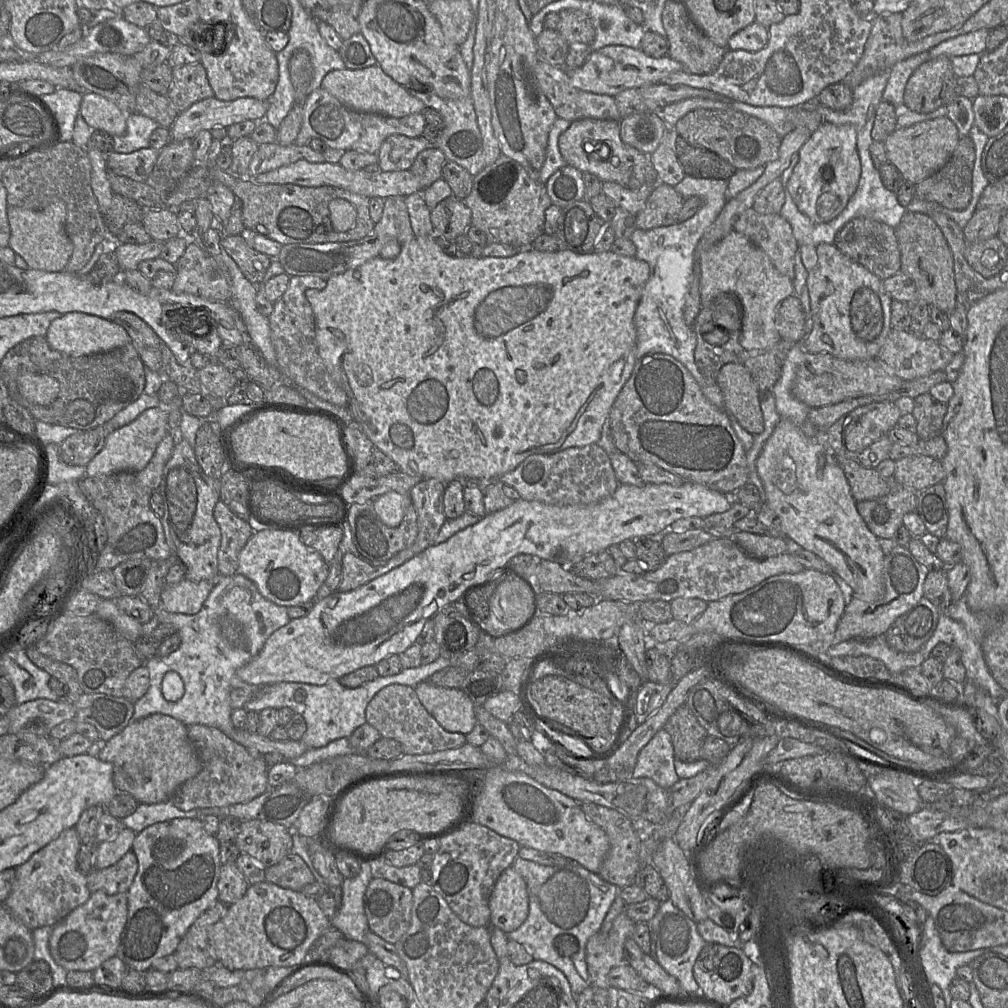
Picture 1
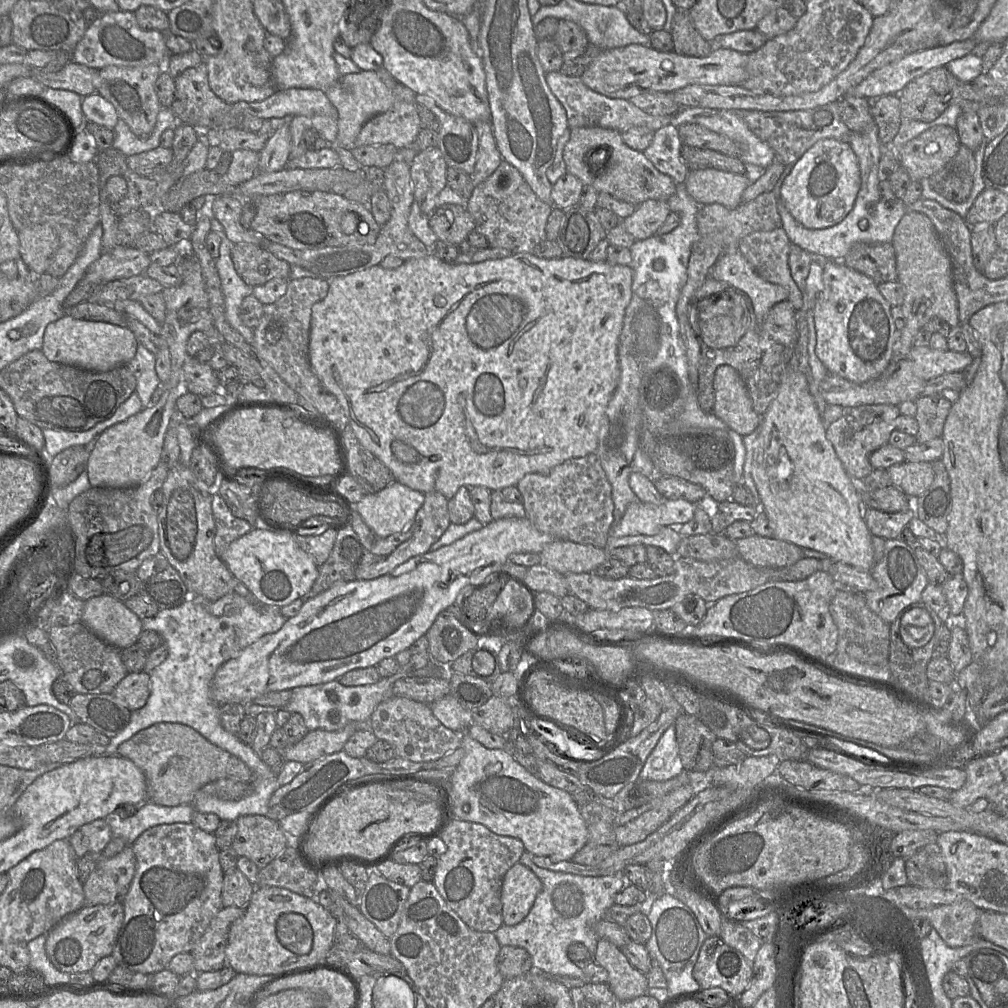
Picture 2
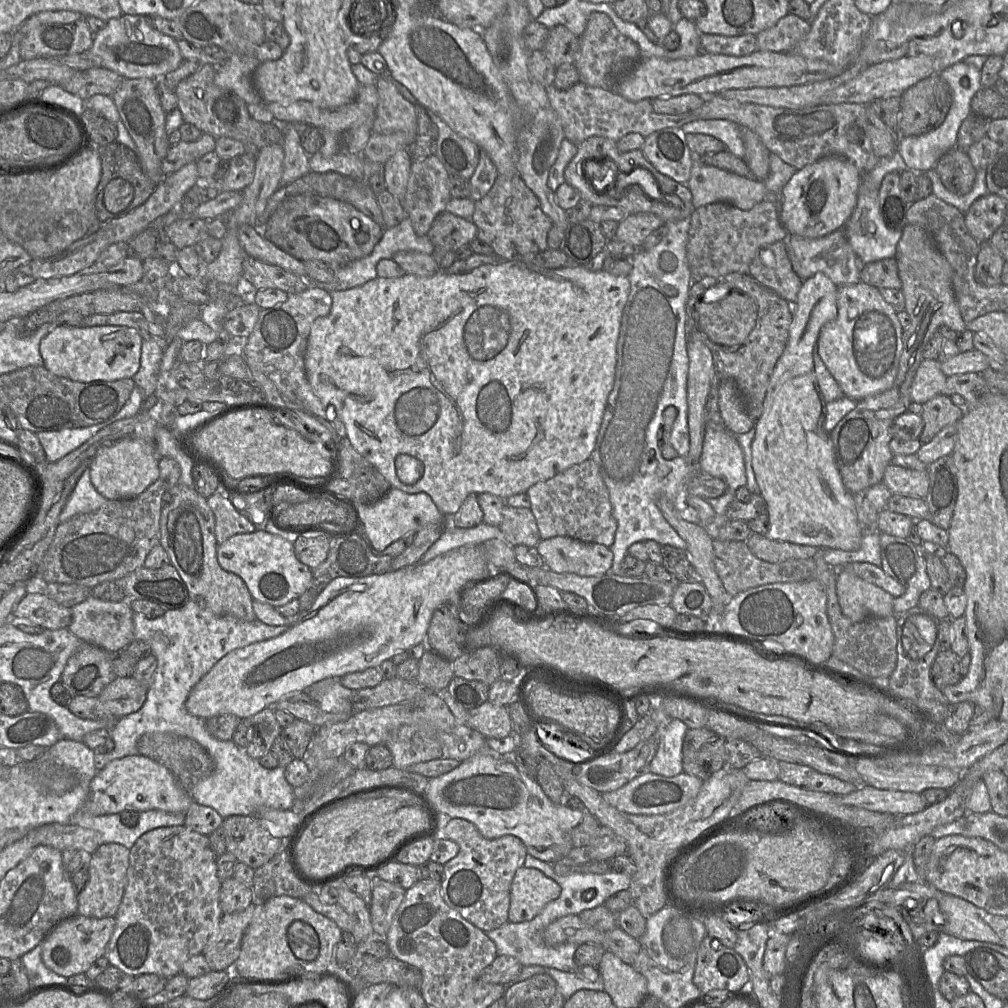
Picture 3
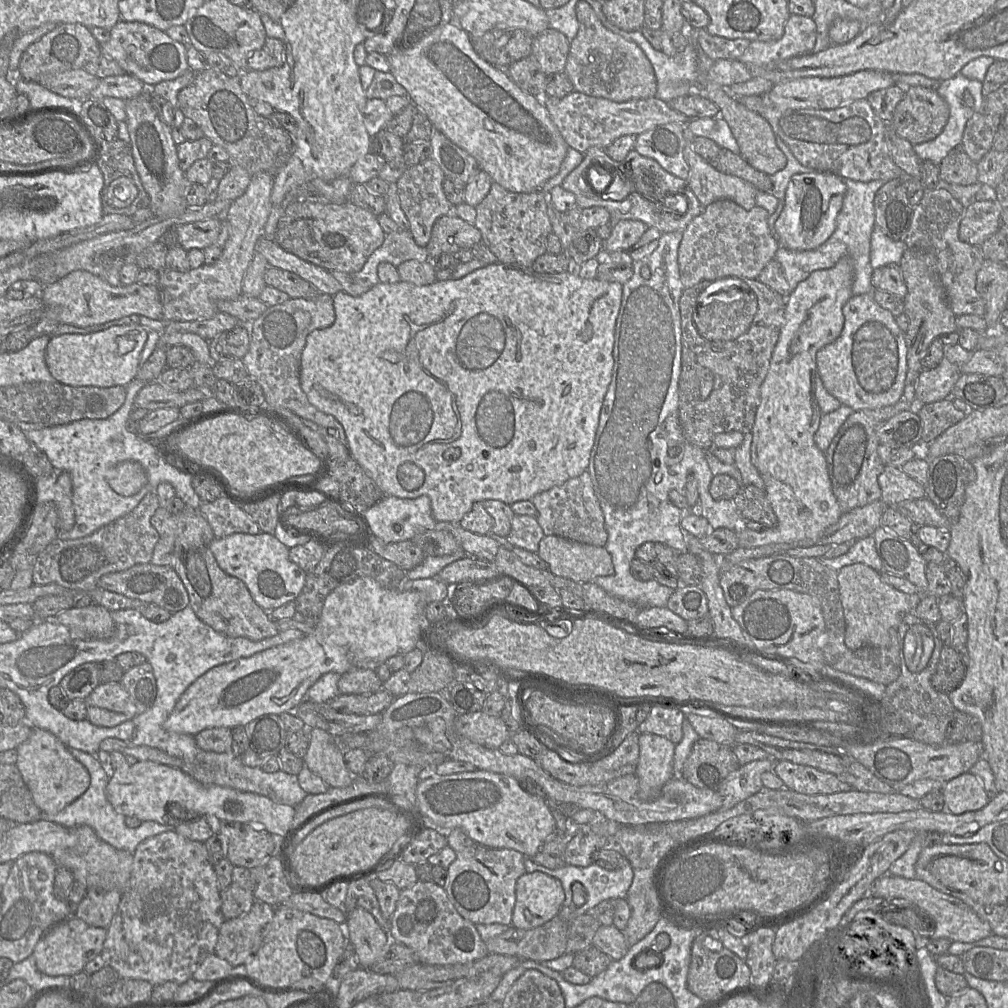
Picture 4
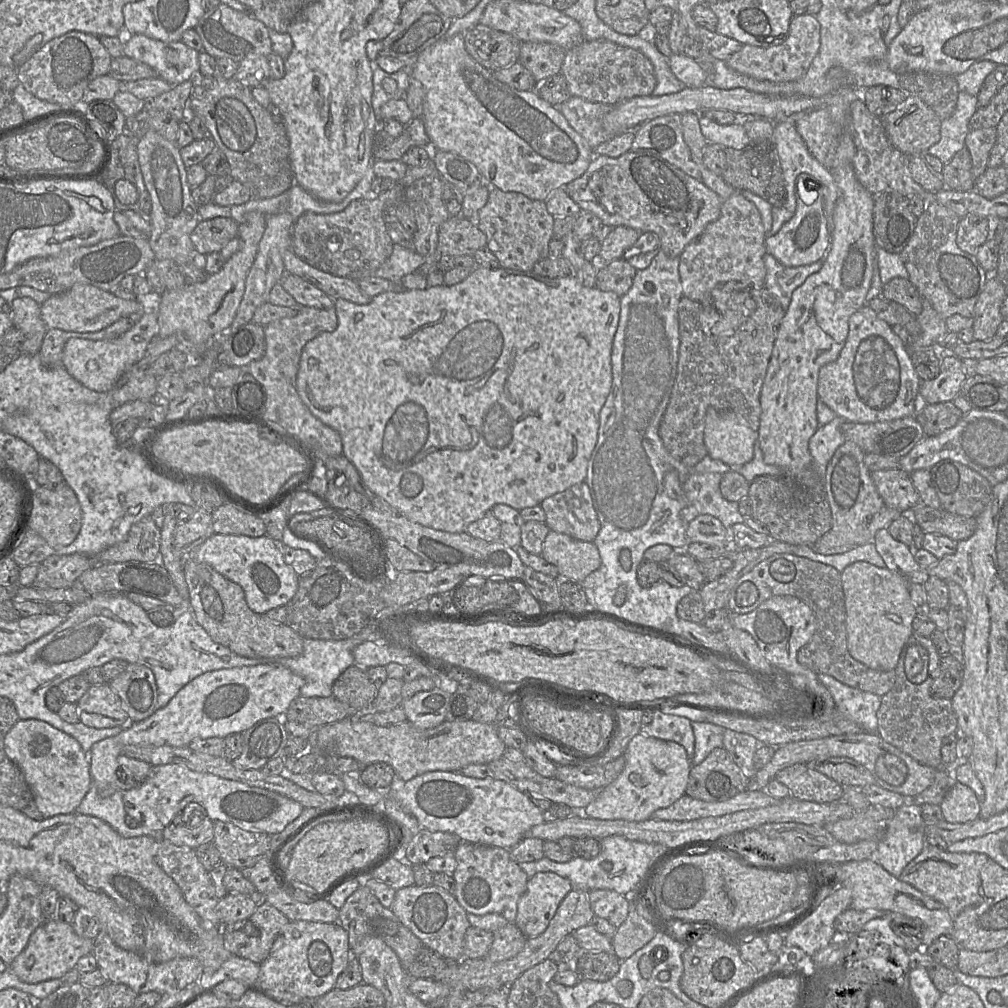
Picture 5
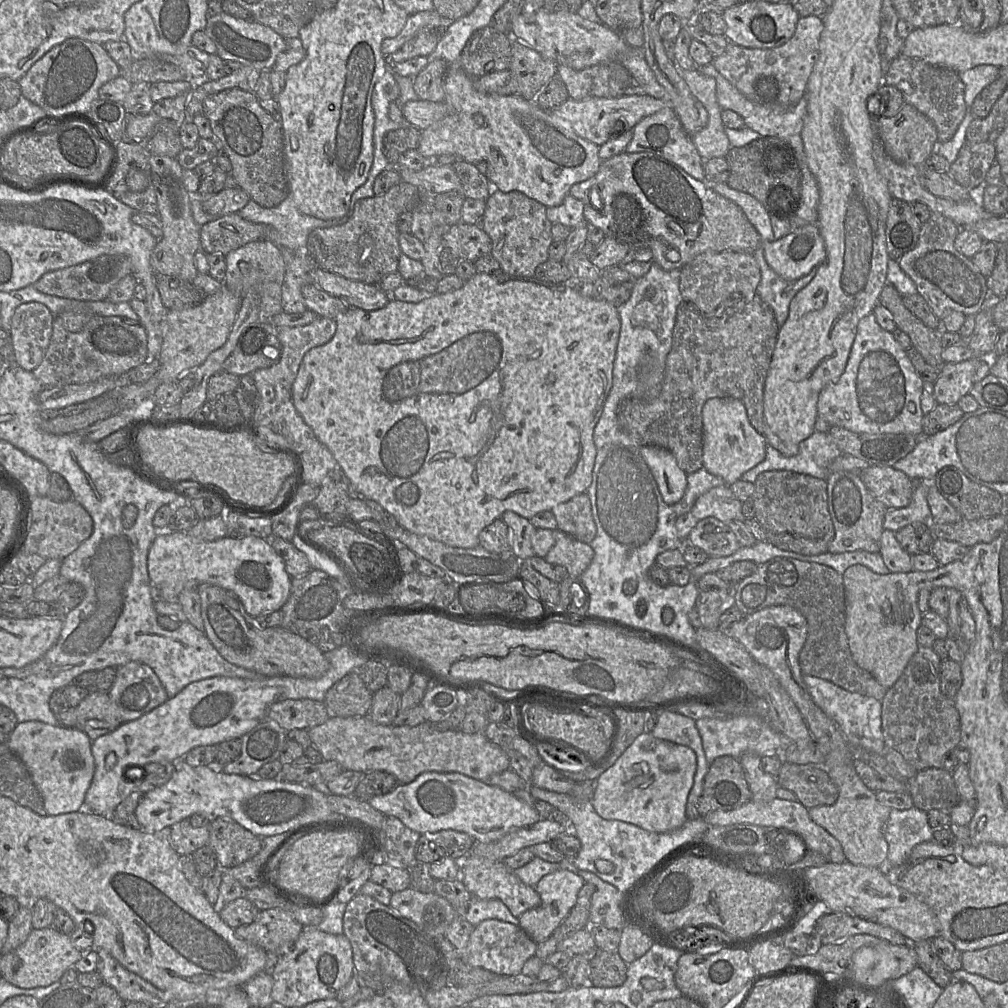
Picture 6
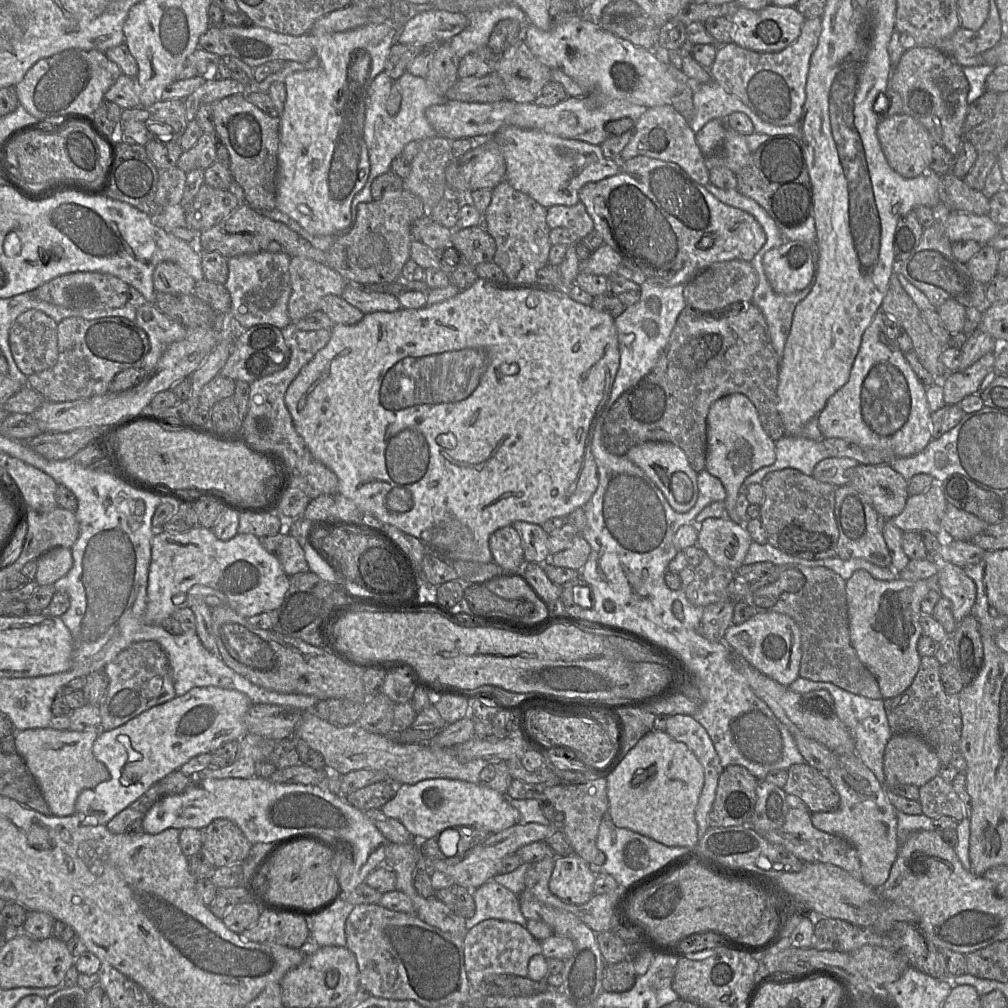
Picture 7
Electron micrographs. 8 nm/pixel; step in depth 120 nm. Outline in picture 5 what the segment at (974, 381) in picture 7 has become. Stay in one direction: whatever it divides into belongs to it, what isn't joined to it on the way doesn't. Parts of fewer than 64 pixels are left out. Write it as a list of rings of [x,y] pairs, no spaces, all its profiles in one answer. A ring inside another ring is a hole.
[[[943,356],[940,374],[932,379],[921,381],[918,393],[927,404],[953,401],[960,395],[960,389],[967,376],[963,371],[962,360],[956,356]]]

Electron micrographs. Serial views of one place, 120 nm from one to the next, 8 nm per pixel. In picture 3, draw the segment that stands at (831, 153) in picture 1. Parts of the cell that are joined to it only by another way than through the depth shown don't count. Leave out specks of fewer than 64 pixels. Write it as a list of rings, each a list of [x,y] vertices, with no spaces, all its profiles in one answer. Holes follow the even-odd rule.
[[[828,156],[798,170],[782,190],[780,222],[789,235],[820,238],[843,228],[856,203],[862,174],[847,159]]]

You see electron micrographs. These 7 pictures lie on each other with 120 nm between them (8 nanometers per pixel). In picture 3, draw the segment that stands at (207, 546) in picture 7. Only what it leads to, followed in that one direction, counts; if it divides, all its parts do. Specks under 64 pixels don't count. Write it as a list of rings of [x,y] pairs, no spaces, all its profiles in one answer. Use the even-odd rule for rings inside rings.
[[[262,530],[236,534],[218,544],[217,560],[224,570],[238,575],[245,582],[253,599],[273,607],[298,599],[313,577],[313,570],[296,557],[294,543]]]

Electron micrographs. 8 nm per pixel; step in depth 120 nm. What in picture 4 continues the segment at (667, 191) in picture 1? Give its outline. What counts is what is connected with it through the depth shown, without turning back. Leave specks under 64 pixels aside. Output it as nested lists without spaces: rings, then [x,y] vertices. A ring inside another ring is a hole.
[[[620,220],[613,222],[612,232],[603,243],[603,252],[631,251],[632,246],[639,241],[649,228],[639,220]]]

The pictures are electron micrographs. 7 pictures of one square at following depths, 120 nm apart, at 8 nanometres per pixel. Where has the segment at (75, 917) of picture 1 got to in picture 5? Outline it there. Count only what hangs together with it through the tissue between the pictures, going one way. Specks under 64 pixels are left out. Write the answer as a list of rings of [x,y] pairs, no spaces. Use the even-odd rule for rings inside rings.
[[[51,918],[32,933],[25,949],[9,967],[22,982],[28,984],[60,979],[75,968],[81,957],[92,954],[93,943],[94,940],[78,936],[71,924]]]

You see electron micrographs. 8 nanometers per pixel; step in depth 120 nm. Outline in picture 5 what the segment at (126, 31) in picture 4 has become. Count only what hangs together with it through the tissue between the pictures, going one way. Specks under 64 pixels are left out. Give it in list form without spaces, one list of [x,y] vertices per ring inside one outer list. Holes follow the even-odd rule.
[[[142,34],[123,38],[124,55],[150,66],[172,86],[195,79],[199,74],[199,52],[182,41],[163,42]]]

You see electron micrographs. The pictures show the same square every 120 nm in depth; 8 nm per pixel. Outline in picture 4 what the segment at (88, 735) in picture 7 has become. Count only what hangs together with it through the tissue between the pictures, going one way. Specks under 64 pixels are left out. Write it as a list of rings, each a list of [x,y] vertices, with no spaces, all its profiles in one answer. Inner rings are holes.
[[[34,728],[30,737],[17,748],[16,766],[42,814],[53,815],[80,797],[89,787],[87,769],[70,753],[66,745],[50,732]]]

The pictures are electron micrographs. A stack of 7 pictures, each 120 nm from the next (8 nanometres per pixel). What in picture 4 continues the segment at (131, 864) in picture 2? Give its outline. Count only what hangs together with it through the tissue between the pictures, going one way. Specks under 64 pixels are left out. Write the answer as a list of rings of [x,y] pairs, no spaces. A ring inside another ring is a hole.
[[[88,890],[74,915],[89,926],[108,929],[118,909],[121,891]]]

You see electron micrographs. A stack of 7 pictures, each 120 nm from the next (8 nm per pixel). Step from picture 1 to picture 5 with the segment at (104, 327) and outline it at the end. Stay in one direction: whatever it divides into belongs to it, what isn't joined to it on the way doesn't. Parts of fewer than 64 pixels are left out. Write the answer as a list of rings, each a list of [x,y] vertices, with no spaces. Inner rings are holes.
[[[153,290],[145,296],[136,296],[142,302],[152,302],[152,307],[142,312],[141,319],[117,338],[109,340],[69,339],[63,350],[62,366],[85,387],[97,392],[110,391],[120,377],[143,357],[152,340],[156,339],[159,331],[159,296]]]

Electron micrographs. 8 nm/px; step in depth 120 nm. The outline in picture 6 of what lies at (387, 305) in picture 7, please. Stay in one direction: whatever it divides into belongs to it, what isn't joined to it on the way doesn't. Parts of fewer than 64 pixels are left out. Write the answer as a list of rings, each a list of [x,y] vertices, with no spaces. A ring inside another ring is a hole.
[[[319,267],[310,271],[310,283],[342,300],[348,307],[373,311],[387,305],[391,296],[378,284],[353,281]]]

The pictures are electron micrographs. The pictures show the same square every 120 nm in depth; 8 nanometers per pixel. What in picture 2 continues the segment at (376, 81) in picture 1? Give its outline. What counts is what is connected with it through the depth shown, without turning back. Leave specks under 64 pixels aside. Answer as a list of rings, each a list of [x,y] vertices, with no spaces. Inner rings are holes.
[[[360,71],[342,76],[339,81],[325,91],[327,98],[338,112],[338,133],[336,143],[329,145],[351,150],[363,125],[371,118],[390,110],[397,101],[416,103],[415,93],[400,83],[389,88],[376,71]]]

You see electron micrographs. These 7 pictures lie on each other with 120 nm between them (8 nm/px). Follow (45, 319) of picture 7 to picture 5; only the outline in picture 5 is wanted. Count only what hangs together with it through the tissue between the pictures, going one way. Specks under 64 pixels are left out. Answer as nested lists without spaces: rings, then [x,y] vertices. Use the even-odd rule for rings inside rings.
[[[30,297],[16,298],[12,302],[13,327],[25,336],[22,353],[38,355],[48,330],[41,317],[41,306]]]

